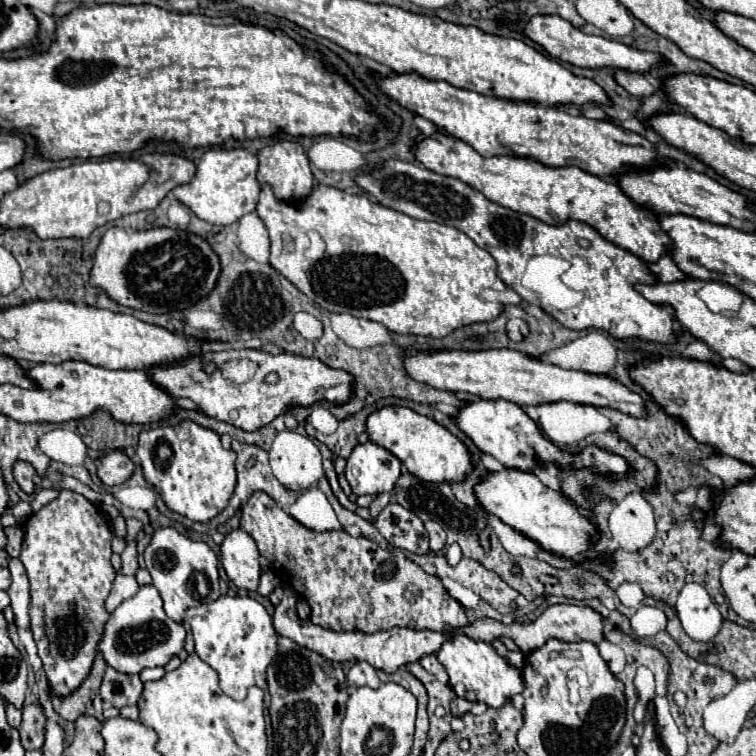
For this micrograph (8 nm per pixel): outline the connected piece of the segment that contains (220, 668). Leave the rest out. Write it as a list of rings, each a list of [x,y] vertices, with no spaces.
[[[220,595],[212,603],[186,611],[186,619],[196,641],[196,653],[218,671],[222,691],[232,699],[244,699],[248,689],[258,685],[258,677],[266,673],[266,667],[276,657],[278,633],[274,631],[272,615],[252,597]]]

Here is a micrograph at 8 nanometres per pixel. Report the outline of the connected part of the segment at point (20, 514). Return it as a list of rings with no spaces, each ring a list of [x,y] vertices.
[[[20,501],[20,503],[18,503],[18,505],[14,505],[10,511],[12,511],[12,515],[16,517],[16,521],[18,521],[18,523],[24,523],[24,521],[32,515],[30,503],[26,503],[26,501]]]

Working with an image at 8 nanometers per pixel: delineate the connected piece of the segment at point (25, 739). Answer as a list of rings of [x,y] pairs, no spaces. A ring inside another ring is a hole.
[[[28,705],[22,709],[22,727],[20,737],[22,737],[22,747],[24,749],[42,749],[44,745],[44,727],[46,727],[46,717],[42,707],[38,705]]]

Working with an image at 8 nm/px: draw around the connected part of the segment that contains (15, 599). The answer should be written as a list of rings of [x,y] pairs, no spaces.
[[[10,559],[8,569],[12,573],[12,585],[8,589],[8,595],[12,599],[16,625],[18,627],[28,627],[30,625],[30,617],[28,617],[28,607],[30,607],[28,587],[30,587],[30,583],[28,583],[28,577],[26,577],[26,569],[24,569],[20,559]]]

